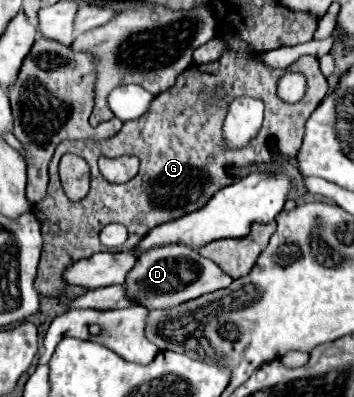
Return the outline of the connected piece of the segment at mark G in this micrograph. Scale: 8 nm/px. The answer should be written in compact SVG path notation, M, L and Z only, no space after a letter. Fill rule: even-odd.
M232 31L224 35L224 43L226 43L226 51L222 53L220 59L204 65L188 67L184 73L178 75L176 85L172 89L156 95L144 119L124 123L122 129L112 139L102 141L98 145L94 141L64 141L56 147L56 153L50 161L48 195L46 199L42 199L42 203L34 205L36 207L34 213L40 219L40 225L44 227L44 247L42 247L38 279L36 279L36 289L42 295L62 297L66 293L68 283L64 281L64 271L68 269L68 265L80 259L88 259L90 255L100 251L130 251L148 235L148 231L152 231L152 227L180 219L182 215L202 209L216 191L234 183L234 175L230 171L232 167L270 161L268 139L276 139L280 151L288 157L298 153L304 139L308 117L320 105L320 99L328 95L328 81L320 73L318 59L312 55L304 55L286 69L286 71L302 73L308 81L304 99L300 103L288 105L280 101L276 95L276 81L280 79L284 69L272 69L264 65L258 59L260 53L254 53L252 47ZM214 85L228 87L230 97L246 95L264 101L266 105L264 123L258 135L250 141L250 145L242 149L228 149L224 145L224 135L222 135L224 103L212 109L200 107L200 91L204 87L214 87ZM66 153L74 153L82 157L90 167L90 191L82 201L70 201L60 185L58 161ZM100 153L106 157L122 157L122 155L138 157L140 159L138 175L122 185L106 181L98 171ZM108 223L122 223L128 227L130 233L128 241L118 249L108 249L98 239L102 227Z

